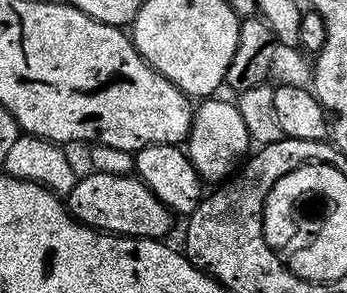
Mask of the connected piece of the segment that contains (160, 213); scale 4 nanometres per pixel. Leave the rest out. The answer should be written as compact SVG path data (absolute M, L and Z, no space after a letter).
M88 171L74 183L74 187L66 195L69 213L75 221L98 229L101 233L116 233L119 237L167 238L172 229L174 214L171 209L132 173L114 175L113 173L97 173Z

